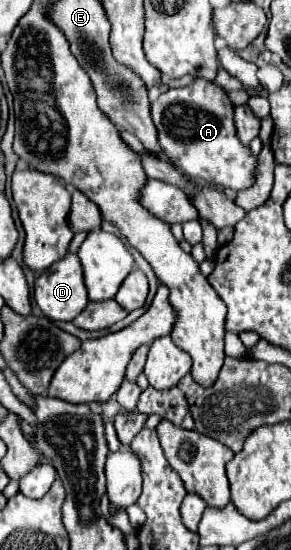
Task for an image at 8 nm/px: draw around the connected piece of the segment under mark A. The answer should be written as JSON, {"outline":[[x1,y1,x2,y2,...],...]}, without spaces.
{"outline":[[203,77,195,79,187,87,167,89,151,105,153,123,159,131,159,143,163,151,183,173,189,177,199,177,199,181,211,181,213,185,223,185,229,193,237,193,253,185,253,173,257,159,251,155,249,147,239,145,233,125,233,103,227,91,223,91,213,81]]}

